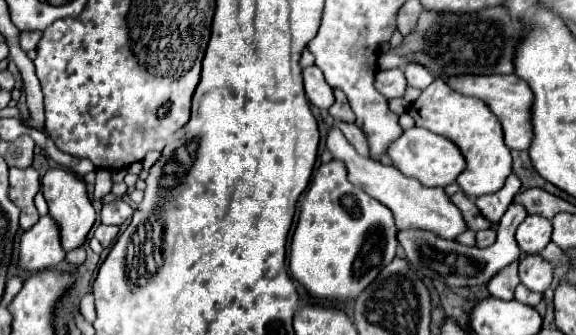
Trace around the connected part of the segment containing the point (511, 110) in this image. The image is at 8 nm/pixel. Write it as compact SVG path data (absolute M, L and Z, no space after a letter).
M491 74L491 76L439 76L441 80L445 80L455 92L467 94L467 96L475 96L479 100L483 100L489 110L499 118L501 126L503 126L503 136L505 136L505 144L511 150L529 150L531 140L533 140L533 132L531 132L531 102L533 102L533 94L529 92L529 86L519 80L515 74Z

